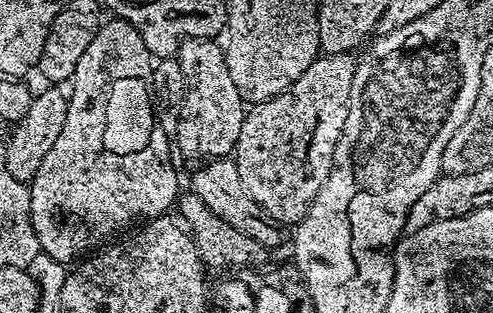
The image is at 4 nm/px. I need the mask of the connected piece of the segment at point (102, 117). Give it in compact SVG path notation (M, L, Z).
M109 19L102 23L73 72L70 89L67 89L69 106L63 131L59 131L39 171L35 171L33 180L28 182L31 223L41 244L41 252L51 259L62 263L76 262L82 256L81 249L96 241L105 243L116 238L124 225L132 226L142 219L168 214L172 205L174 208L179 188L177 173L169 158L171 137L168 132L165 134L157 129L157 121L153 118L153 105L149 102L150 77L151 54L139 31L126 21Z

